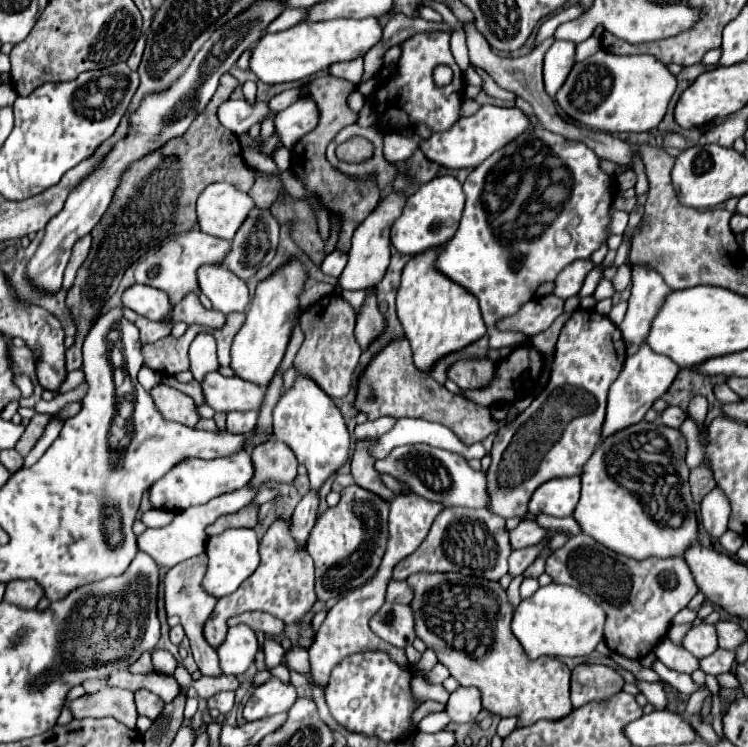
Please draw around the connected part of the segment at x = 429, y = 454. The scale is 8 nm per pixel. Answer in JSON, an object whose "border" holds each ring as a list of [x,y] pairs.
{"border":[[[425,443],[417,445],[403,445],[393,449],[385,459],[375,463],[379,473],[393,475],[395,479],[403,481],[411,491],[419,493],[421,497],[429,497],[431,501],[441,501],[447,507],[487,507],[487,481],[483,471],[473,471],[467,461],[453,453],[439,447],[431,447]]]}

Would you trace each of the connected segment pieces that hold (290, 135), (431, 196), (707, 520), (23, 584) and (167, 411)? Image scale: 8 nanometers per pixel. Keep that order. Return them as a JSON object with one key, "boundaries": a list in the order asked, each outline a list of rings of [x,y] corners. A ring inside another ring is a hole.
{"boundaries":[[[[303,97],[287,109],[275,113],[273,123],[281,143],[291,149],[305,133],[309,133],[309,129],[313,129],[313,125],[317,125],[317,107],[309,97]]],[[[439,175],[431,179],[409,197],[401,217],[393,223],[391,245],[403,255],[417,255],[421,251],[447,243],[459,227],[463,205],[465,205],[465,193],[461,189],[461,183],[455,177]]],[[[715,487],[703,501],[701,501],[701,527],[709,531],[713,537],[721,537],[727,531],[731,507],[727,495]]],[[[35,579],[11,581],[5,589],[3,601],[11,603],[11,605],[17,605],[19,609],[35,609],[43,595],[45,595],[45,591]]],[[[161,383],[151,389],[151,397],[167,421],[177,421],[177,423],[183,423],[189,427],[197,425],[197,421],[199,421],[197,405],[189,395],[181,393],[175,387]]]]}

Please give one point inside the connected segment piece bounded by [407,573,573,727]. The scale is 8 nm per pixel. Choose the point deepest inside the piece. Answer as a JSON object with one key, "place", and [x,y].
{"place":[466,620]}

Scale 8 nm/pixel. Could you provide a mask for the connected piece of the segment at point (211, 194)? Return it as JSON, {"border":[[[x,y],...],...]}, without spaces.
{"border":[[[213,183],[197,199],[199,227],[209,235],[231,241],[253,209],[255,201],[249,193],[229,183]]]}

